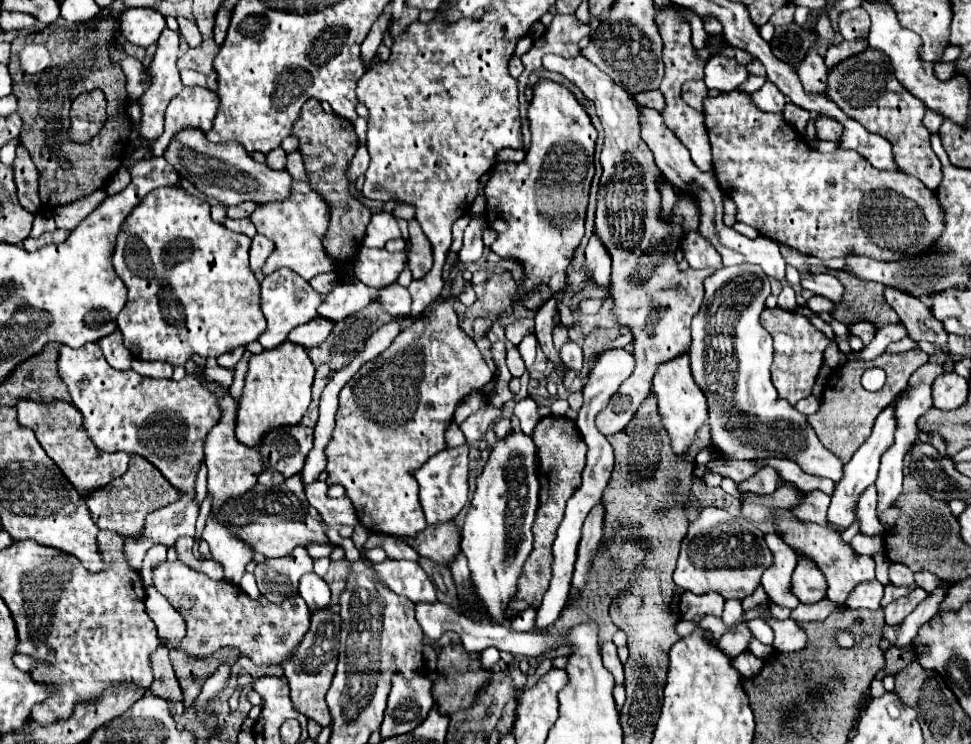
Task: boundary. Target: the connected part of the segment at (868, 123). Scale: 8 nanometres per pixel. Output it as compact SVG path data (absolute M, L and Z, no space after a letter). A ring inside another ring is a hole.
M867 47L865 51L843 59L835 67L827 71L827 97L851 119L859 121L867 131L873 131L885 137L893 147L893 159L897 167L921 179L931 191L935 191L941 183L941 163L929 145L929 131L921 123L925 115L925 107L921 107L919 99L913 99L905 87L893 75L893 67L889 57L883 51Z

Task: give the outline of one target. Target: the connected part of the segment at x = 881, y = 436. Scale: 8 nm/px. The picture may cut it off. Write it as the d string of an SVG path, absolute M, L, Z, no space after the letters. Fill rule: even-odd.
M891 403L877 419L875 427L873 427L873 433L871 437L857 449L857 453L843 465L843 477L841 481L835 483L835 491L831 495L831 505L827 509L827 521L837 527L837 529L847 529L853 525L855 521L855 507L857 507L857 501L861 497L861 493L871 485L875 483L877 479L877 463L885 451L885 447L889 447L889 443L893 443L893 431L897 427L895 419L893 419L893 407L895 403Z

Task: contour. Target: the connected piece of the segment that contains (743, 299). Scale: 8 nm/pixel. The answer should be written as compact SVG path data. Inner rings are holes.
M753 265L723 267L705 279L705 297L691 323L693 341L689 347L689 357L695 383L701 387L709 403L713 451L725 459L789 459L795 461L807 475L829 477L831 481L837 481L841 477L841 459L821 445L803 413L777 399L777 391L771 385L769 367L773 361L773 339L759 323L759 315L765 309L765 299L769 293L769 277L761 271L761 267Z

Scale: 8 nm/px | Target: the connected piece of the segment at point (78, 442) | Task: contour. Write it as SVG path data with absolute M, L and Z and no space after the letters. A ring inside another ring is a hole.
M21 401L21 403L17 403L17 411L19 411L17 421L35 431L37 441L41 443L45 453L53 459L53 463L61 469L65 479L79 491L79 495L83 499L87 499L89 493L109 485L113 479L121 477L127 471L129 455L123 451L105 453L105 451L97 449L83 427L83 415L77 411L77 407L73 407L65 401L55 401L51 405Z

